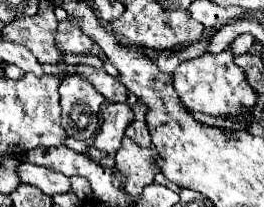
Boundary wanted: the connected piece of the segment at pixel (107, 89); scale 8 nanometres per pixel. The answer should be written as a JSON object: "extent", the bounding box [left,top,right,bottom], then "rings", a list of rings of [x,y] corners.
{"extent":[57,61,127,103],"rings":[[[59,61],[57,67],[63,71],[61,75],[57,75],[59,81],[69,75],[79,75],[79,77],[87,79],[107,101],[111,101],[111,103],[127,101],[127,89],[115,77],[105,73],[103,69],[93,69],[93,67],[85,67],[85,65],[67,65],[63,61]]]}

